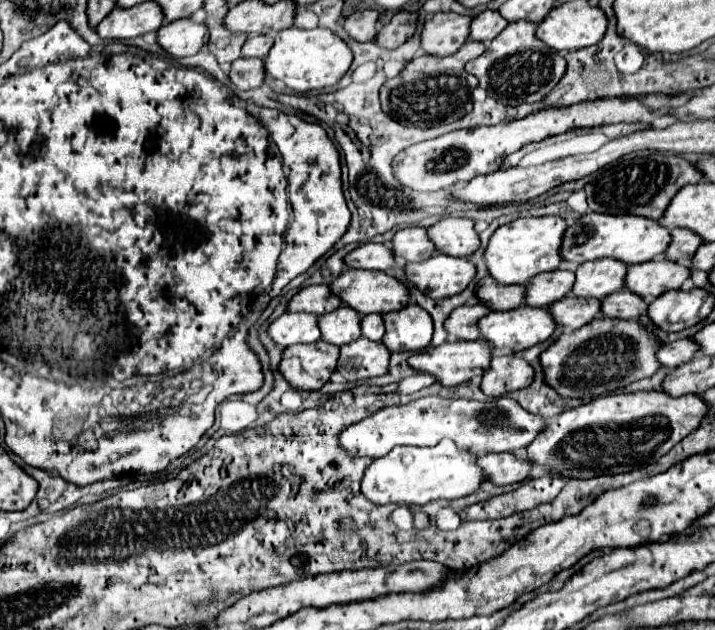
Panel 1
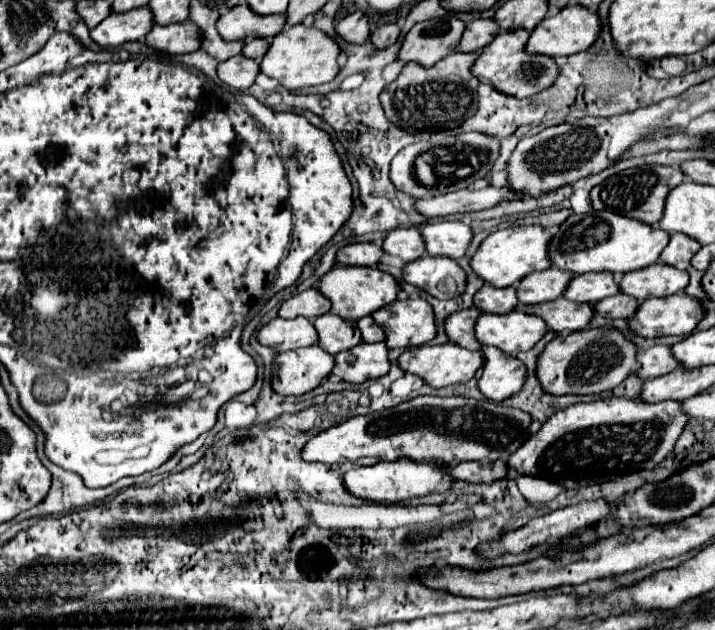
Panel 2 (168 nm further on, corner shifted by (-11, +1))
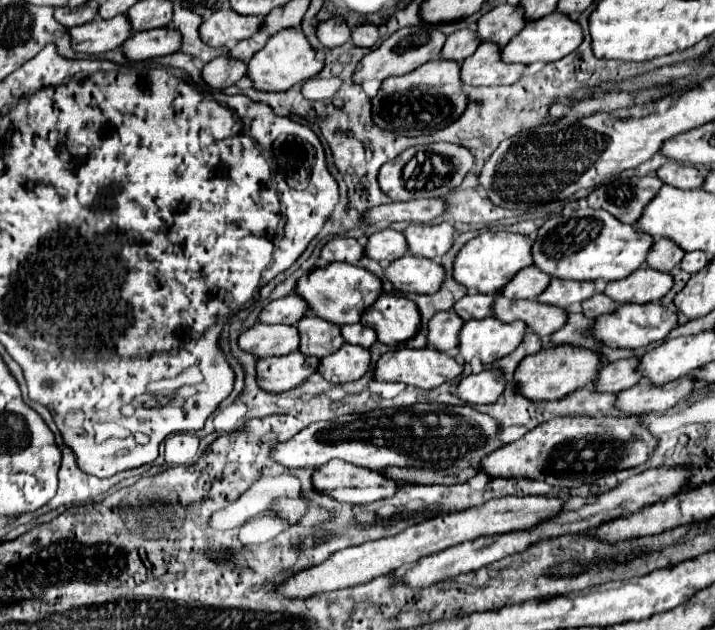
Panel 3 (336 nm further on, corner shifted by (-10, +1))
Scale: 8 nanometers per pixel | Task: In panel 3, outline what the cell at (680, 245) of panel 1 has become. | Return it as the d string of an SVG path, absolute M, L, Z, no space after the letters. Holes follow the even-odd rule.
M658 237L646 257L646 265L656 271L670 271L674 265L678 265L684 257L684 251L674 245L670 239Z

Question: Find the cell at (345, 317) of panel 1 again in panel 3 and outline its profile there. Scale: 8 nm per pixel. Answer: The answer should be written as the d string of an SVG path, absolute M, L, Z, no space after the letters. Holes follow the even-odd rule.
M306 315L296 325L300 335L300 353L310 357L326 357L332 355L344 345L344 339L340 335L340 327L332 325L324 319L318 319L314 315Z

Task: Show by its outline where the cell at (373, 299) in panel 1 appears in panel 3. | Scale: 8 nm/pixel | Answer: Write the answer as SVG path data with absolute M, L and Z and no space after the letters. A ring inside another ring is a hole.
M328 263L324 267L316 267L308 275L302 275L296 283L294 293L302 297L308 305L308 315L316 315L334 325L358 323L362 311L372 305L378 295L382 295L382 281L370 271L352 265L352 263Z

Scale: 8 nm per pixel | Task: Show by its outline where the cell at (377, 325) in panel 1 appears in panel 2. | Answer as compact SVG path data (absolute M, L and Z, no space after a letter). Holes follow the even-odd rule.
M363 317L357 321L357 327L363 335L363 341L367 343L379 343L379 341L385 341L385 333L379 325L375 325L373 317Z

